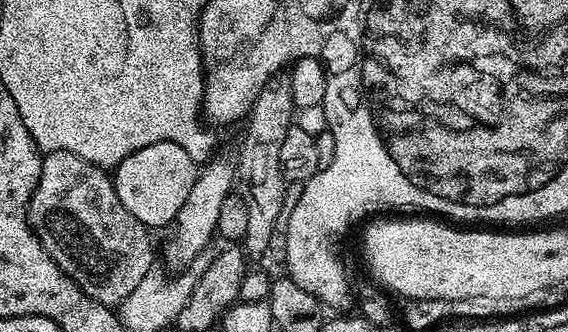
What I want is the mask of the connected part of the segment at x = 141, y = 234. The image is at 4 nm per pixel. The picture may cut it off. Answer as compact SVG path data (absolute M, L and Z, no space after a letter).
M52 150L42 154L40 180L30 197L26 217L48 256L100 304L121 307L136 284L152 273L151 231L124 208L113 177L103 167L72 156L72 152Z

